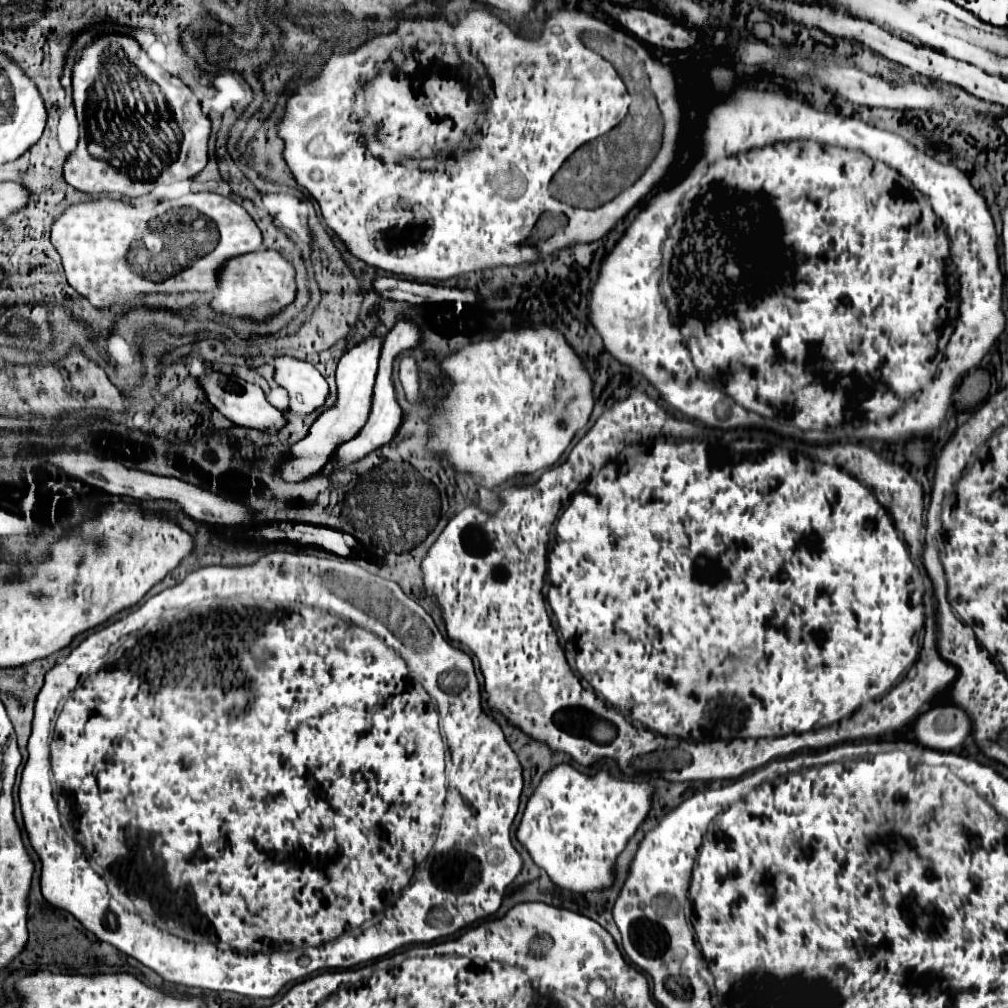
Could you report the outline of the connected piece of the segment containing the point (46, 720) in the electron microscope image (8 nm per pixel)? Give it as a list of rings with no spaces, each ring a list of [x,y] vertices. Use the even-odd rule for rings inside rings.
[[[277,550],[277,552],[269,552],[269,554],[265,554],[265,556],[261,556],[261,558],[259,558],[259,560],[257,560],[257,562],[253,562],[253,564],[243,564],[243,566],[225,566],[225,564],[214,564],[214,562],[213,562],[213,564],[207,564],[207,566],[201,566],[201,568],[195,568],[195,570],[192,570],[192,571],[190,571],[190,572],[189,572],[189,573],[188,573],[188,574],[187,574],[187,578],[183,578],[183,580],[181,580],[181,584],[175,584],[175,586],[169,586],[169,588],[165,588],[165,590],[163,590],[163,592],[159,592],[159,594],[155,594],[155,596],[147,596],[147,594],[146,594],[146,595],[145,595],[145,596],[144,596],[144,597],[143,597],[143,598],[142,598],[142,600],[141,600],[141,601],[140,601],[140,602],[139,602],[139,603],[137,603],[137,604],[136,604],[136,605],[135,605],[135,606],[133,606],[133,607],[131,607],[131,608],[130,608],[130,609],[129,609],[129,610],[127,610],[127,611],[125,611],[125,612],[124,612],[124,615],[123,615],[123,618],[119,618],[119,620],[117,620],[117,622],[113,622],[113,624],[109,624],[109,626],[105,626],[105,628],[101,628],[101,630],[97,630],[97,632],[93,632],[93,634],[89,634],[89,636],[87,636],[87,638],[85,638],[85,640],[83,640],[83,642],[81,642],[81,644],[79,644],[79,646],[77,646],[77,648],[75,648],[75,650],[73,650],[73,652],[71,652],[71,654],[69,654],[69,656],[67,656],[67,658],[65,658],[65,660],[63,660],[63,662],[61,662],[61,664],[57,664],[57,666],[53,666],[53,668],[51,668],[51,669],[50,669],[50,670],[49,670],[49,671],[48,671],[48,672],[47,672],[47,673],[46,673],[46,674],[45,674],[45,678],[44,678],[44,684],[43,684],[43,686],[42,686],[42,688],[41,688],[41,692],[39,692],[39,694],[38,694],[38,695],[37,695],[37,698],[36,698],[36,701],[35,701],[35,705],[34,705],[34,718],[33,718],[33,721],[32,721],[32,731],[31,731],[31,735],[30,735],[30,738],[29,738],[29,740],[28,740],[28,744],[27,744],[27,752],[28,752],[28,754],[29,754],[29,757],[28,757],[28,758],[27,758],[27,764],[25,764],[25,770],[23,770],[23,778],[21,778],[21,786],[19,786],[19,802],[21,802],[21,812],[23,812],[23,824],[25,824],[25,830],[27,830],[27,836],[29,836],[29,842],[31,842],[31,846],[33,846],[33,850],[35,850],[35,852],[37,852],[37,856],[39,856],[39,858],[41,858],[41,892],[43,892],[43,896],[45,896],[45,900],[47,900],[47,902],[49,902],[49,904],[53,904],[53,906],[55,906],[55,908],[61,908],[61,910],[67,910],[67,912],[71,912],[71,914],[73,914],[73,916],[75,916],[75,918],[77,918],[77,920],[79,920],[79,922],[81,922],[81,924],[83,924],[83,926],[85,926],[85,928],[87,928],[87,930],[89,930],[89,932],[93,932],[93,934],[95,934],[95,936],[97,936],[97,938],[99,938],[99,940],[105,940],[105,942],[109,942],[109,944],[113,944],[113,946],[115,946],[115,948],[117,948],[117,950],[121,950],[121,952],[125,952],[125,954],[129,954],[129,956],[133,956],[133,958],[137,958],[137,960],[139,960],[139,962],[141,962],[141,964],[145,964],[145,966],[147,966],[147,968],[151,968],[151,970],[155,970],[155,972],[157,972],[157,974],[159,974],[159,976],[161,976],[161,978],[163,978],[163,980],[167,980],[167,982],[173,982],[173,984],[181,984],[181,986],[193,986],[193,988],[207,988],[207,990],[227,990],[227,992],[235,992],[235,994],[243,994],[243,996],[251,996],[251,998],[273,998],[273,996],[275,996],[275,994],[279,994],[279,990],[281,990],[281,988],[283,988],[283,986],[287,986],[287,984],[289,984],[289,982],[297,982],[297,980],[303,980],[303,978],[307,978],[307,976],[309,976],[309,974],[313,974],[313,972],[317,972],[317,970],[329,970],[329,968],[353,968],[353,966],[359,966],[359,964],[363,964],[363,962],[369,962],[369,960],[375,960],[375,958],[383,958],[383,956],[387,956],[387,954],[391,954],[391,952],[395,952],[395,950],[397,950],[397,948],[403,948],[403,946],[405,946],[405,944],[421,944],[421,942],[433,942],[433,940],[437,940],[437,938],[443,938],[443,936],[451,936],[451,934],[455,934],[455,932],[457,932],[457,930],[461,930],[461,928],[465,928],[465,926],[469,926],[469,924],[473,924],[473,922],[477,922],[477,920],[483,920],[483,918],[487,918],[487,916],[491,916],[491,914],[495,914],[495,912],[497,912],[497,910],[499,910],[499,906],[501,906],[501,900],[503,900],[503,894],[505,894],[505,888],[507,888],[507,886],[509,886],[509,884],[511,884],[511,882],[513,882],[513,878],[515,878],[515,876],[517,876],[517,874],[519,874],[519,872],[521,872],[521,864],[523,864],[523,862],[521,862],[521,856],[519,856],[519,852],[517,852],[517,850],[515,850],[515,848],[513,848],[513,844],[511,844],[511,836],[509,836],[509,830],[511,830],[511,824],[513,824],[513,818],[515,818],[515,814],[517,814],[517,808],[519,808],[519,796],[521,796],[521,788],[523,788],[523,778],[521,778],[521,764],[519,764],[519,762],[517,762],[517,756],[515,756],[515,754],[513,754],[513,750],[511,750],[511,746],[509,746],[509,744],[507,744],[507,740],[505,740],[505,736],[503,736],[503,730],[501,730],[501,726],[499,726],[499,724],[497,724],[497,722],[495,722],[495,718],[493,718],[493,716],[489,716],[489,714],[485,714],[485,710],[483,710],[483,706],[481,706],[481,690],[479,690],[479,682],[477,682],[477,676],[475,676],[475,670],[473,670],[473,660],[471,660],[471,658],[469,658],[469,656],[467,656],[467,654],[465,654],[465,652],[463,652],[463,650],[459,650],[459,648],[457,648],[457,646],[453,646],[453,642],[449,642],[449,640],[447,640],[447,638],[443,638],[443,634],[441,634],[441,632],[439,632],[439,628],[437,628],[437,626],[435,626],[435,622],[433,622],[433,618],[431,618],[431,616],[429,616],[429,614],[427,614],[427,612],[425,612],[425,610],[423,610],[423,608],[421,608],[421,606],[419,606],[419,604],[417,604],[417,602],[413,602],[413,600],[409,600],[409,598],[407,598],[407,596],[405,596],[405,593],[404,593],[404,592],[403,592],[403,591],[402,591],[402,589],[401,589],[401,587],[400,587],[400,586],[399,586],[399,585],[398,585],[398,584],[397,584],[397,583],[395,583],[395,582],[393,582],[393,581],[391,581],[391,580],[387,580],[387,579],[384,579],[384,578],[383,578],[383,582],[381,582],[381,592],[379,592],[379,600],[377,600],[377,602],[379,602],[379,606],[383,606],[383,608],[385,608],[385,622],[393,622],[393,630],[389,630],[389,626],[387,626],[387,624],[385,624],[385,622],[383,622],[383,620],[381,620],[381,618],[373,618],[373,616],[369,616],[369,614],[367,614],[367,612],[363,612],[363,610],[359,610],[359,608],[357,608],[357,606],[353,606],[353,602],[345,602],[345,600],[341,600],[341,598],[339,598],[339,600],[337,600],[337,594],[333,594],[333,592],[329,592],[329,588],[327,588],[327,586],[325,586],[325,578],[327,578],[327,574],[329,574],[329,572],[339,572],[339,574],[341,574],[341,576],[335,576],[335,580],[337,580],[337,584],[341,584],[341,582],[343,582],[343,586],[345,586],[345,584],[349,584],[349,582],[347,582],[347,580],[353,580],[353,576],[355,576],[355,578],[363,578],[363,584],[361,584],[361,588],[365,588],[365,584],[371,584],[371,582],[367,582],[367,578],[369,578],[369,577],[368,577],[368,576],[369,576],[369,574],[371,574],[371,573],[369,573],[369,572],[366,572],[366,571],[363,571],[363,569],[361,569],[361,570],[359,570],[359,568],[361,568],[361,567],[360,567],[360,566],[359,566],[359,565],[356,565],[356,564],[355,564],[355,562],[354,562],[354,561],[353,561],[353,560],[351,560],[351,558],[343,558],[343,557],[340,557],[340,556],[336,556],[336,555],[333,555],[333,556],[331,556],[331,557],[329,557],[329,556],[328,556],[328,555],[327,555],[327,554],[326,554],[326,555],[325,555],[325,554],[323,554],[323,556],[321,556],[321,558],[320,558],[320,557],[318,557],[318,556],[315,556],[315,555],[312,555],[312,554],[307,554],[307,553],[304,553],[304,554],[301,554],[301,552],[279,552],[279,550]],[[289,600],[297,600],[297,602],[299,602],[299,604],[295,604],[295,606],[289,606]],[[448,746],[449,746],[449,752],[451,752],[451,766],[448,766],[448,767],[446,767],[446,756],[447,756],[447,755],[446,755],[446,754],[447,754],[447,753],[448,753]],[[53,786],[55,786],[55,787],[59,787],[59,790],[58,790],[58,792],[59,792],[59,794],[60,794],[60,792],[61,792],[61,790],[63,790],[63,794],[65,794],[65,798],[67,798],[67,802],[69,802],[69,806],[71,806],[71,810],[72,810],[72,813],[73,813],[73,816],[74,816],[74,817],[73,817],[73,819],[72,819],[72,820],[68,820],[68,819],[67,819],[67,821],[79,821],[79,828],[77,828],[77,834],[75,834],[75,838],[73,838],[73,836],[69,836],[69,834],[67,834],[67,832],[65,832],[65,830],[63,830],[63,826],[61,826],[61,822],[59,822],[59,818],[57,818],[57,814],[59,814],[59,812],[57,812],[57,802],[55,802],[55,800],[53,800]],[[129,852],[145,852],[145,858],[151,858],[151,868],[161,868],[161,872],[167,872],[167,882],[165,882],[165,874],[161,874],[161,872],[151,872],[151,868],[145,868],[145,858],[141,858],[141,854],[129,854]],[[87,854],[89,854],[89,858],[93,858],[93,860],[95,860],[95,862],[97,862],[97,866],[99,866],[99,868],[101,868],[101,873],[100,873],[100,874],[97,874],[97,872],[98,872],[98,871],[97,871],[97,868],[96,868],[96,867],[95,867],[95,866],[92,866],[92,868],[91,868],[91,864],[89,864],[89,858],[87,858]],[[110,885],[111,885],[111,886],[113,886],[113,888],[115,888],[115,886],[116,886],[116,888],[117,888],[117,891],[109,891],[109,890],[107,890],[107,886],[108,886],[108,889],[109,889],[109,888],[110,888]],[[120,886],[123,886],[123,890],[124,890],[124,888],[127,888],[127,892],[133,892],[133,894],[135,894],[135,896],[143,896],[143,898],[149,898],[149,902],[151,902],[151,906],[153,906],[153,914],[151,914],[151,920],[153,920],[153,922],[155,922],[155,924],[157,924],[157,926],[161,926],[161,928],[163,928],[163,922],[165,922],[165,916],[163,916],[163,914],[167,914],[167,918],[169,918],[169,926],[167,926],[167,930],[163,930],[163,932],[157,932],[157,926],[155,926],[155,924],[153,924],[153,922],[145,922],[145,920],[147,920],[147,916],[143,916],[143,918],[141,918],[141,916],[139,916],[139,914],[133,914],[133,912],[127,912],[127,910],[125,910],[125,908],[123,908],[123,906],[121,906],[121,904],[119,904],[119,902],[117,902],[117,901],[120,901],[120,900],[113,900],[113,898],[111,898],[111,894],[109,894],[109,893],[125,893],[125,891],[120,891]]]

